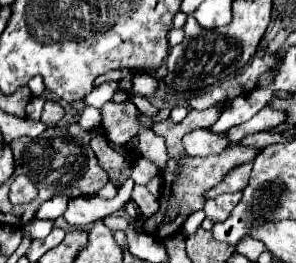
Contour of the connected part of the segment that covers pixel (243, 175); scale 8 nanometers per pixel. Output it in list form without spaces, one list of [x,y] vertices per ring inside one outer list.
[[[245,163],[245,165],[239,165],[237,169],[233,169],[233,171],[221,181],[221,185],[217,185],[217,187],[213,187],[213,189],[209,189],[209,191],[205,193],[205,201],[207,201],[207,199],[215,199],[215,197],[219,197],[219,195],[223,195],[223,193],[243,191],[245,185],[247,185],[247,181],[249,181],[249,171],[251,171],[251,163]]]

